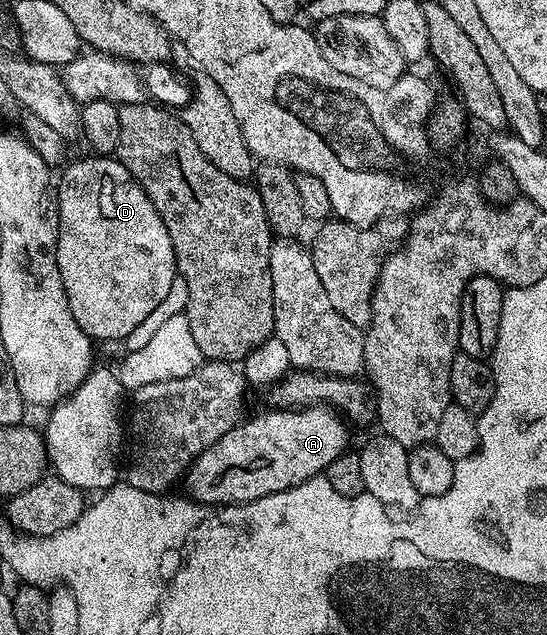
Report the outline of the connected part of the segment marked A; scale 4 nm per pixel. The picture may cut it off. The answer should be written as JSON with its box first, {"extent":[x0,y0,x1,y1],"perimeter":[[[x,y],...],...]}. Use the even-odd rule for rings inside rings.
{"extent":[185,405,348,508],"perimeter":[[[322,405],[297,410],[267,408],[264,414],[249,418],[205,448],[186,470],[185,482],[191,493],[188,495],[194,501],[222,508],[285,492],[305,480],[320,477],[348,449],[344,419]]]}

